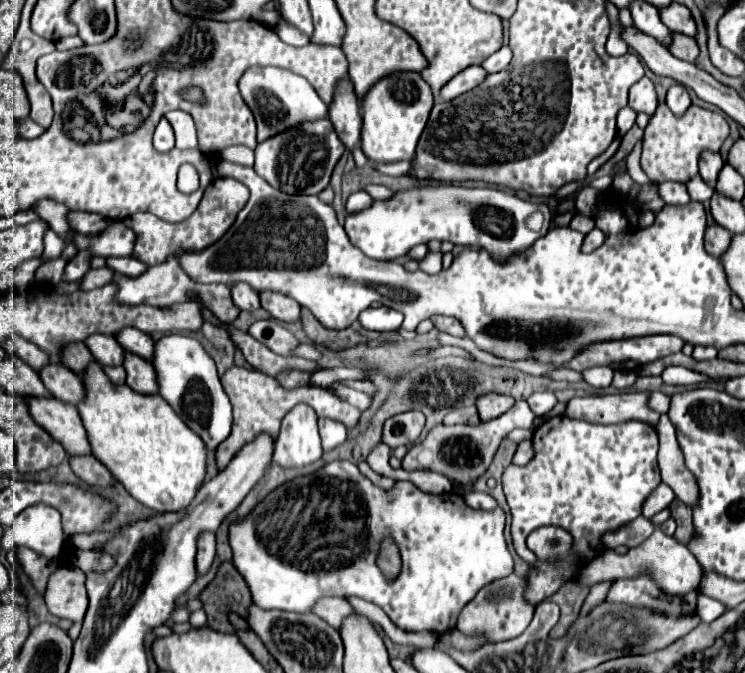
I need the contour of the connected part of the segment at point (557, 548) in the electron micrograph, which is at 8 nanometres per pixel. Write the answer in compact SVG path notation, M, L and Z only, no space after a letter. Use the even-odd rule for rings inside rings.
M558 526L536 528L526 538L526 546L536 554L538 562L532 564L530 572L524 576L524 582L526 582L526 594L524 594L524 598L532 606L538 606L542 600L546 600L548 596L552 596L562 584L570 582L568 576L572 576L572 572L576 572L576 568L582 568L582 562L576 560L576 556L572 556L572 536L566 530L558 528Z

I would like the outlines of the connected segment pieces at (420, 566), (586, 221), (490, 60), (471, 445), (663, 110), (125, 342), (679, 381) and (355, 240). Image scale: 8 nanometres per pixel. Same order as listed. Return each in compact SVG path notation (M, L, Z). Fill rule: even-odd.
M334 460L330 464L324 464L314 474L298 476L294 480L284 482L282 486L272 490L264 500L260 500L252 508L252 512L248 512L240 522L232 522L228 526L228 534L230 534L230 548L232 548L232 564L244 576L248 588L250 588L250 594L252 594L252 602L256 606L260 606L262 610L310 612L312 604L322 596L358 596L358 598L364 598L368 602L378 604L398 628L408 630L408 632L432 630L436 634L444 634L444 632L448 632L448 628L452 630L454 624L456 624L458 610L464 604L468 604L482 586L486 586L488 582L492 582L496 578L512 574L512 568L514 568L512 556L510 556L510 552L506 548L506 542L504 542L504 512L502 510L472 510L472 508L468 508L468 504L464 504L464 498L460 494L454 494L454 492L446 492L444 496L442 494L428 494L428 492L418 490L412 482L396 482L396 488L386 492L382 488L376 488L368 478L364 478L360 474L358 466L348 462L348 460ZM384 536L394 536L396 538L396 544L398 544L400 556L402 556L400 576L392 584L388 584L384 580L382 572L376 566L376 554L378 554L378 548L380 548L380 540Z
M578 212L570 222L570 227L586 235L595 227L595 221Z
M502 46L496 54L490 54L490 56L484 60L482 68L484 68L486 72L500 72L500 70L504 70L504 68L510 64L510 60L512 60L512 50L510 50L508 46Z
M516 400L516 404L508 412L504 412L502 416L498 416L494 420L480 422L478 426L438 424L436 428L432 428L428 432L428 436L420 444L414 444L408 450L408 454L402 458L402 468L404 470L432 470L432 472L448 476L450 482L466 484L476 476L484 476L500 442L506 438L508 432L512 432L514 428L532 430L532 422L534 422L534 414L532 414L530 406L526 404L526 400Z
M666 102L658 104L656 114L650 118L644 138L642 138L642 170L652 182L666 182L666 180L676 180L676 182L688 182L692 176L698 174L698 158L702 150L712 150L718 152L722 142L728 136L728 122L718 114L710 112L700 106L690 106L684 116L672 116L670 108Z
M122 328L118 334L116 334L116 340L118 344L126 350L126 352L132 352L132 354L138 354L146 360L152 360L152 352L154 352L154 340L136 330L136 328Z
M668 366L662 372L662 380L666 384L672 384L672 386L690 386L690 384L700 384L700 382L712 382L710 376L692 372L688 368L684 368L684 366Z
M438 184L438 186L414 186L410 190L396 192L390 200L376 200L368 210L348 214L346 216L346 234L356 248L360 248L368 258L374 260L396 260L404 256L412 246L426 244L428 240L448 240L460 246L478 246L486 248L496 260L504 260L516 252L524 252L530 248L538 238L542 238L552 224L552 214L546 204L526 202L516 198L514 194L506 194L496 188L462 188L452 184ZM542 212L544 224L540 230L532 230L526 222L532 214Z

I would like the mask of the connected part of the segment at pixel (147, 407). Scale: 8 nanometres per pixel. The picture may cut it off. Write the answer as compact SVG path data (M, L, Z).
M88 364L88 372L82 376L86 398L84 404L78 404L82 424L88 432L92 444L92 454L112 472L112 476L136 498L140 504L156 512L182 512L194 500L204 474L206 474L206 446L200 436L196 436L180 416L168 408L160 394L144 396L128 388L126 384L112 384L104 374L102 366Z

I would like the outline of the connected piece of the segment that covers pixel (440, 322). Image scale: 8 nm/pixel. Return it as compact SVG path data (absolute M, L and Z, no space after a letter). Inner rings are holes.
M432 316L430 320L432 320L434 328L438 328L442 332L448 332L448 334L458 336L458 338L464 336L464 328L462 328L460 320L456 320L456 318L450 318L450 316Z

